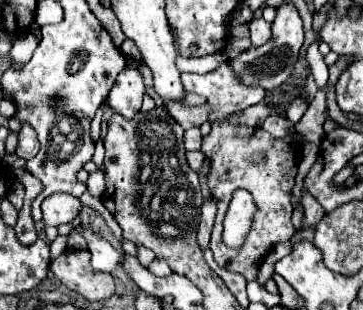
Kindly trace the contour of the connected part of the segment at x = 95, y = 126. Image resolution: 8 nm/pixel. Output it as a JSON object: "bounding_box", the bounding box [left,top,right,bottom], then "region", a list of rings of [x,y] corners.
{"bounding_box":[90,99,108,143],"region":[[[105,99],[99,106],[99,109],[97,110],[91,122],[90,136],[94,143],[96,143],[100,137],[102,116],[103,116],[104,110],[107,107],[107,105],[108,103],[107,103],[107,100]]]}

